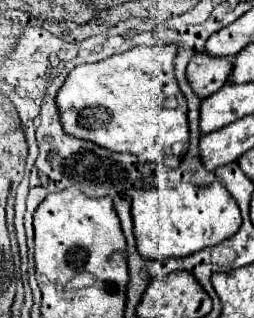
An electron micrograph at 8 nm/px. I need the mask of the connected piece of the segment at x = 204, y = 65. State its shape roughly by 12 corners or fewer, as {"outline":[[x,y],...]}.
{"outline":[[198,53],[186,79],[198,99],[224,87],[232,63]]}

